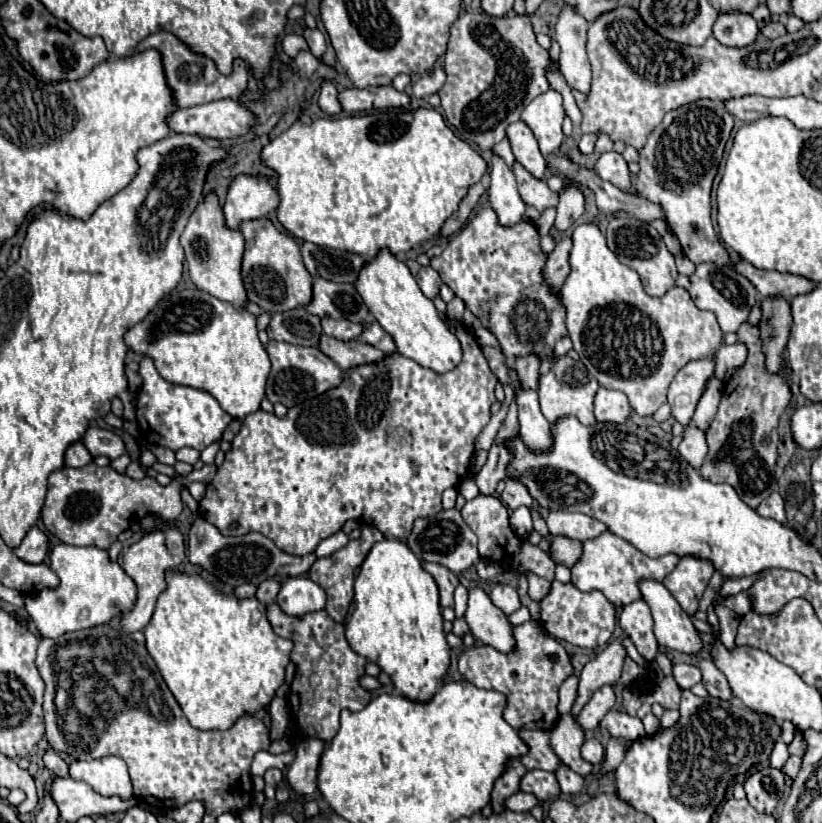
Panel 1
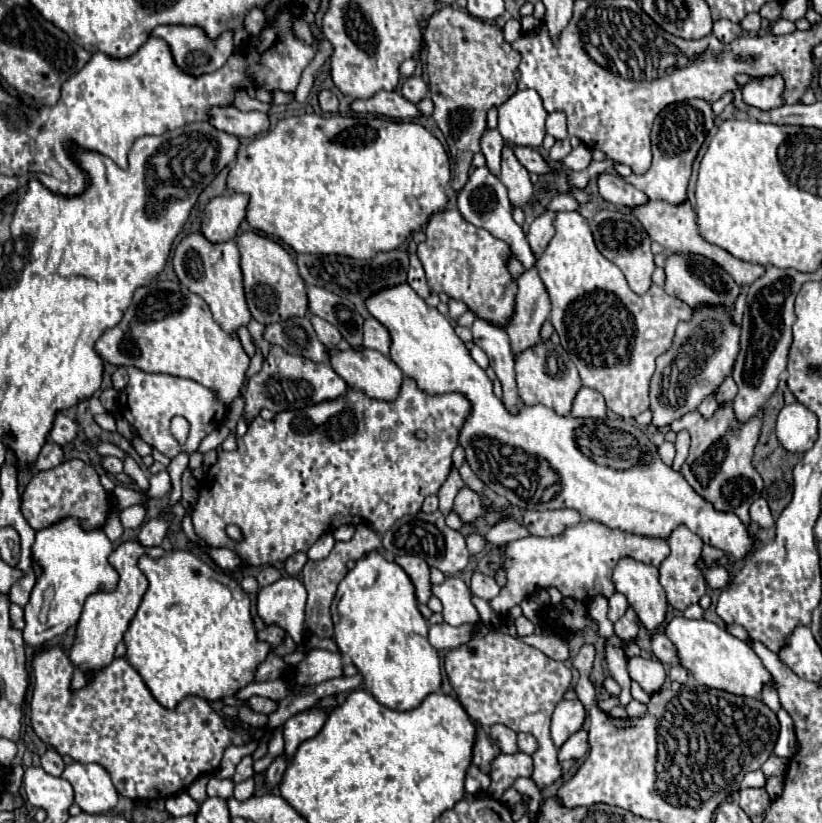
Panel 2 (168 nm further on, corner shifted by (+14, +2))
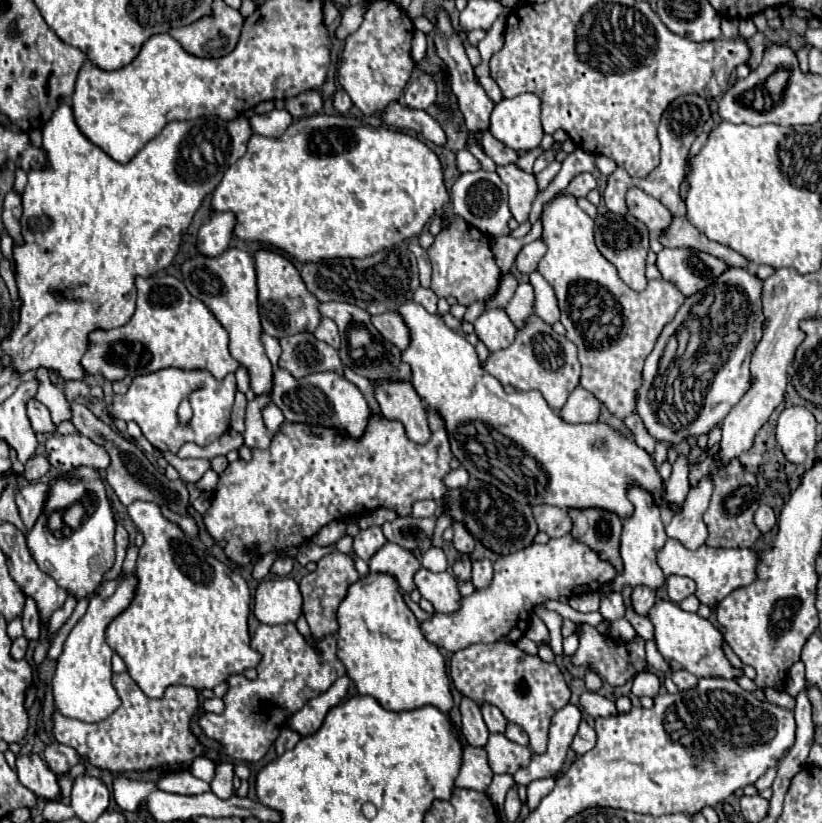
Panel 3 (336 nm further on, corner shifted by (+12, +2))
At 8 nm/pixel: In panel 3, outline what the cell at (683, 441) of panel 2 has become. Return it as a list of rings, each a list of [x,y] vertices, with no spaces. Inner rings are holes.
[[[679,455],[673,463],[673,473],[667,481],[667,501],[669,503],[683,503],[689,493],[689,469],[687,469],[687,457]]]

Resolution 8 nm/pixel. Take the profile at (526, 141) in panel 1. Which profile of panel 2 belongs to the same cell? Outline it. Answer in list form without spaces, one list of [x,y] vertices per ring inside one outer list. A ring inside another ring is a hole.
[[[511,145],[503,147],[499,179],[509,189],[511,207],[523,207],[531,199],[533,185],[529,181],[529,171],[517,161],[517,157],[513,155],[513,147]]]

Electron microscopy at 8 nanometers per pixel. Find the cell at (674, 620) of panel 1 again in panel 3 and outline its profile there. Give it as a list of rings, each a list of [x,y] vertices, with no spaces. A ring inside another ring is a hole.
[[[633,487],[627,495],[631,499],[631,503],[635,505],[635,511],[629,519],[625,519],[623,523],[623,533],[621,533],[621,561],[623,561],[623,571],[615,577],[613,581],[613,591],[623,591],[627,585],[629,587],[637,587],[637,585],[645,585],[653,591],[657,591],[659,587],[665,585],[665,575],[661,571],[661,567],[655,561],[657,551],[663,547],[667,535],[663,529],[663,523],[659,519],[659,507],[655,507],[655,503],[651,503],[651,495],[647,495],[647,491]]]

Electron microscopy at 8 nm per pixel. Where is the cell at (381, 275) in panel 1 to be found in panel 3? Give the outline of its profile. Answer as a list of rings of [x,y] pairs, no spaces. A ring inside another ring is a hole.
[[[415,301],[403,303],[397,313],[409,327],[411,343],[403,351],[403,363],[411,367],[411,383],[423,403],[437,409],[445,419],[451,451],[469,471],[471,477],[495,485],[499,491],[525,505],[555,505],[563,509],[605,509],[617,513],[621,519],[633,515],[633,505],[627,497],[631,487],[641,487],[653,497],[657,507],[667,507],[673,513],[681,511],[681,505],[665,499],[665,481],[659,475],[651,455],[641,449],[633,437],[623,435],[607,423],[567,423],[557,411],[553,411],[541,391],[515,391],[505,393],[503,385],[485,371],[475,347],[465,339],[463,333],[449,329],[441,315],[429,313]]]

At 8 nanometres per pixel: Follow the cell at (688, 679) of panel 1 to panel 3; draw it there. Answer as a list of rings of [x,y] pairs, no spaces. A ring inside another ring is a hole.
[[[675,671],[675,673],[673,673],[673,681],[675,681],[675,685],[677,685],[681,691],[685,691],[685,689],[695,687],[697,677],[691,675],[689,671]]]

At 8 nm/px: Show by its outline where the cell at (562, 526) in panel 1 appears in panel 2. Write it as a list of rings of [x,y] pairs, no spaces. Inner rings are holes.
[[[573,509],[527,511],[523,521],[525,521],[525,527],[531,531],[531,535],[555,537],[555,535],[561,535],[561,531],[577,525],[581,521],[581,515]]]

